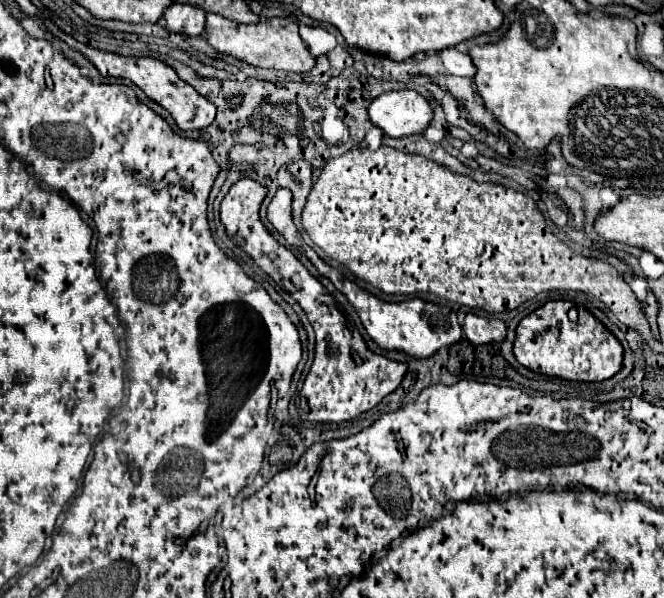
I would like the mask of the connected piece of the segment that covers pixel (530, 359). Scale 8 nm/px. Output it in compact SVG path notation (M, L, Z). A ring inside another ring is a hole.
M549 301L543 307L527 315L519 327L513 345L515 359L531 371L563 377L567 381L605 381L621 371L623 347L619 339L585 307L579 307L579 321L571 323L567 311L571 301Z

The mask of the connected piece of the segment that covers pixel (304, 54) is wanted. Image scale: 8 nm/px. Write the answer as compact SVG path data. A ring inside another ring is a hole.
M207 13L205 33L209 45L225 55L237 57L253 67L265 67L265 69L281 69L281 71L293 71L293 73L307 73L315 65L315 57L311 57L307 45L301 41L297 23L291 19L267 19L251 25L233 23L217 13Z

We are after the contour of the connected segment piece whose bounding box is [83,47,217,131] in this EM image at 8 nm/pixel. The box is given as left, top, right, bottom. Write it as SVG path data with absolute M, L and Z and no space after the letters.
M83 47L83 55L97 67L97 71L103 77L117 77L117 79L129 79L133 81L139 89L143 89L143 93L147 97L151 97L153 101L157 101L159 105L163 105L165 109L169 109L169 113L173 115L175 123L179 125L179 129L187 131L187 129L203 129L207 125L213 123L215 119L215 105L209 103L203 95L199 95L193 87L189 87L189 83L181 81L177 77L177 73L165 65L159 59L139 59L139 57L123 57L123 55L115 55L115 53L107 53L107 51L99 51L93 47Z

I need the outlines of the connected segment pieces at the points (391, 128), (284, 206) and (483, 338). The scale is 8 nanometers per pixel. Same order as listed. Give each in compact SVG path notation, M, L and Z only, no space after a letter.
M413 89L391 91L375 97L367 107L367 115L375 127L389 137L405 137L423 133L433 111L425 97Z
M277 189L275 197L269 203L267 219L279 231L279 235L283 235L287 239L287 243L293 243L297 229L291 221L291 191L289 189Z
M467 313L463 323L463 333L471 345L495 343L505 339L507 325L501 319L487 319L487 317L477 317L475 313Z

